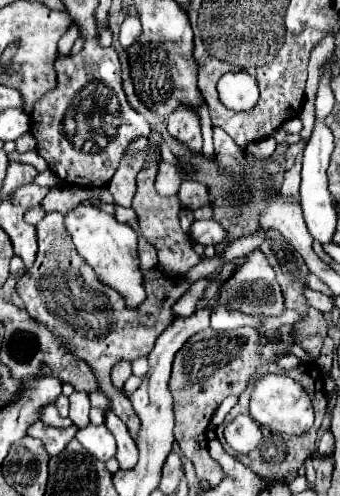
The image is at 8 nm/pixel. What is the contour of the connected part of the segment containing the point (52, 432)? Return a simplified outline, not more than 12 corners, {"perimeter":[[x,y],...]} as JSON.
{"perimeter":[[31,424],[27,434],[45,444],[49,456],[59,454],[77,434],[77,426],[53,428]]}

